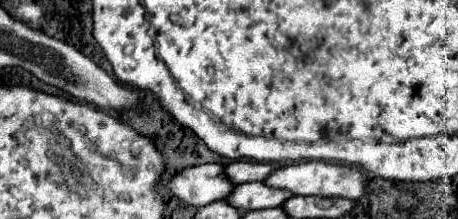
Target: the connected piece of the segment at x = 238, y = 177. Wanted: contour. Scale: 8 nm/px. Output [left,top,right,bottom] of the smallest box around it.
[226,162,282,184]

